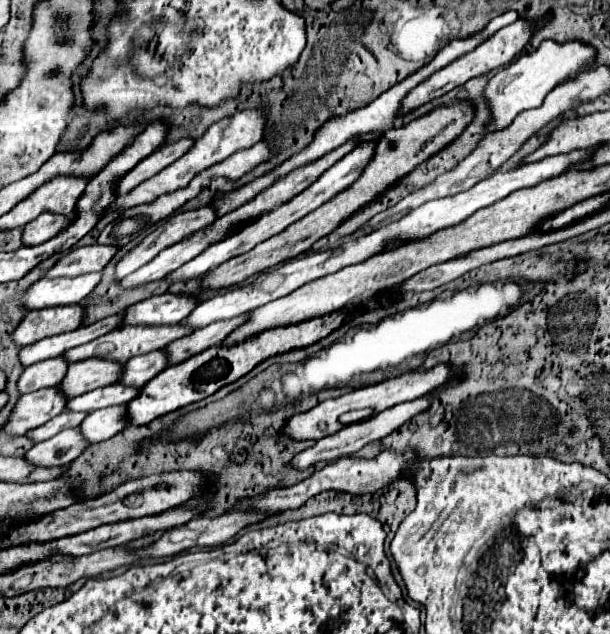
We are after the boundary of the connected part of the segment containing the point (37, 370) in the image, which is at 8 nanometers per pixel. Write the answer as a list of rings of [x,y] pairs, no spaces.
[[[63,355],[33,363],[23,371],[19,379],[19,391],[29,393],[29,391],[43,389],[43,387],[59,385],[67,373],[67,367],[69,367],[69,361]]]

